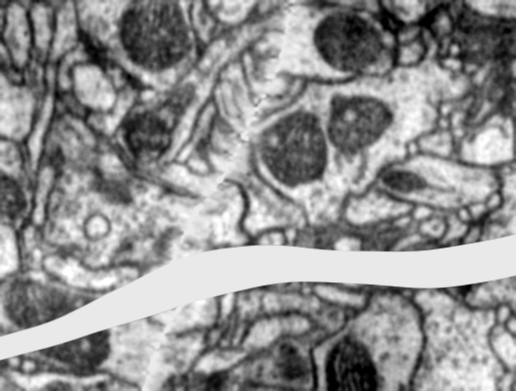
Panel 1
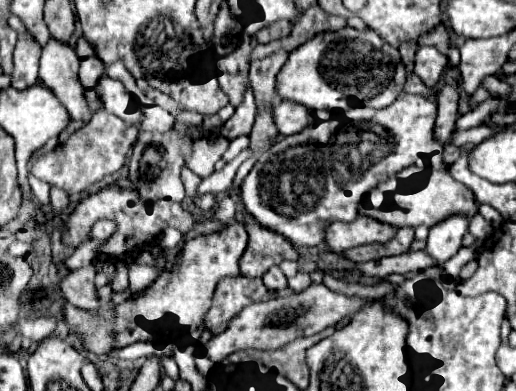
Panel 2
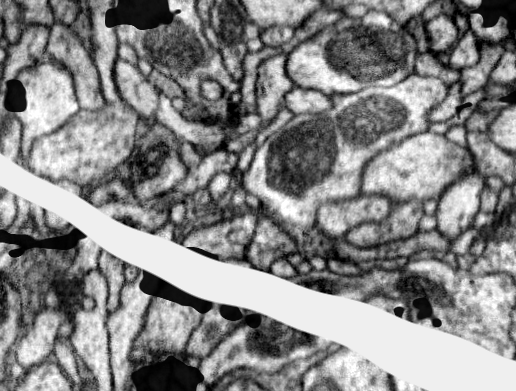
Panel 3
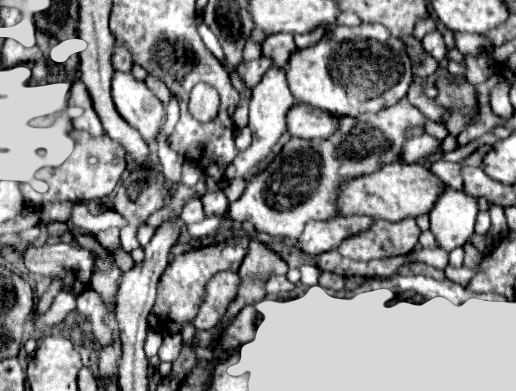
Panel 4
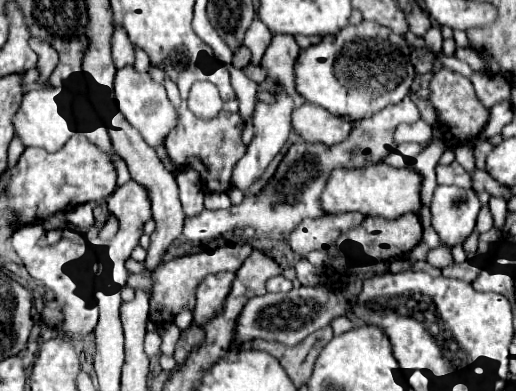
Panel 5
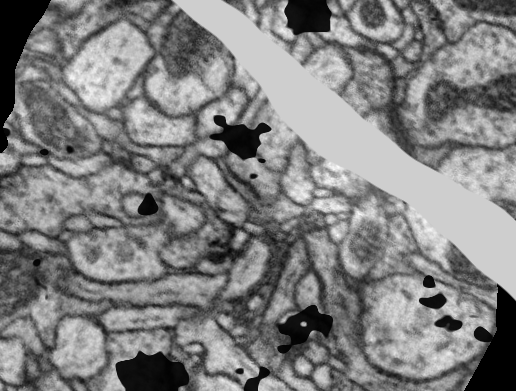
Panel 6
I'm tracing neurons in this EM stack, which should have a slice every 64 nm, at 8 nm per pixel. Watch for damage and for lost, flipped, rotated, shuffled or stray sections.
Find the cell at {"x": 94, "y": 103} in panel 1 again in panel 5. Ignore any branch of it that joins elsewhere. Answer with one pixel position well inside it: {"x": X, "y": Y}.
{"x": 146, "y": 105}

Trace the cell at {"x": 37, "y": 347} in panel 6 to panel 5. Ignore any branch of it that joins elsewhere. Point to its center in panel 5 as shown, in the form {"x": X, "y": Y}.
{"x": 48, "y": 57}

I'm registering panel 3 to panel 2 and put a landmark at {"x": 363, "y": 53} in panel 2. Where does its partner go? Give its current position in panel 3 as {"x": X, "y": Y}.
{"x": 368, "y": 39}

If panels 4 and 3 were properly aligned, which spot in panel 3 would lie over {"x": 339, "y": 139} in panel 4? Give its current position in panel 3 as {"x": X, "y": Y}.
{"x": 349, "y": 114}

